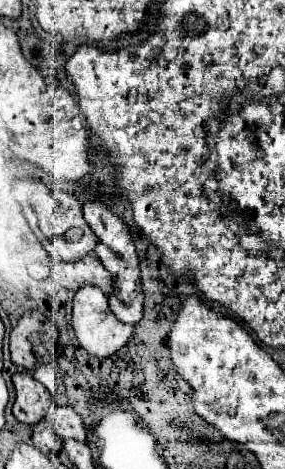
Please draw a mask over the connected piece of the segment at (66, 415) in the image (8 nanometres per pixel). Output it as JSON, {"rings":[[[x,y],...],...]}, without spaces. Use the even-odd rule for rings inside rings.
{"rings":[[[55,407],[53,409],[53,431],[61,439],[79,439],[85,441],[85,429],[81,417],[71,407]]]}

